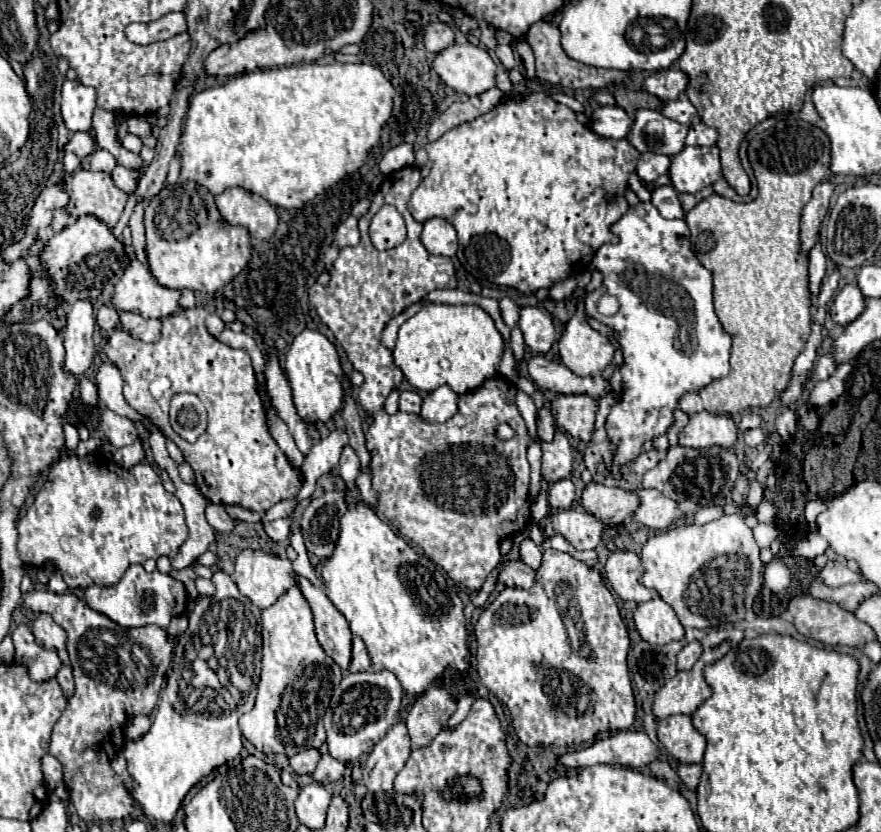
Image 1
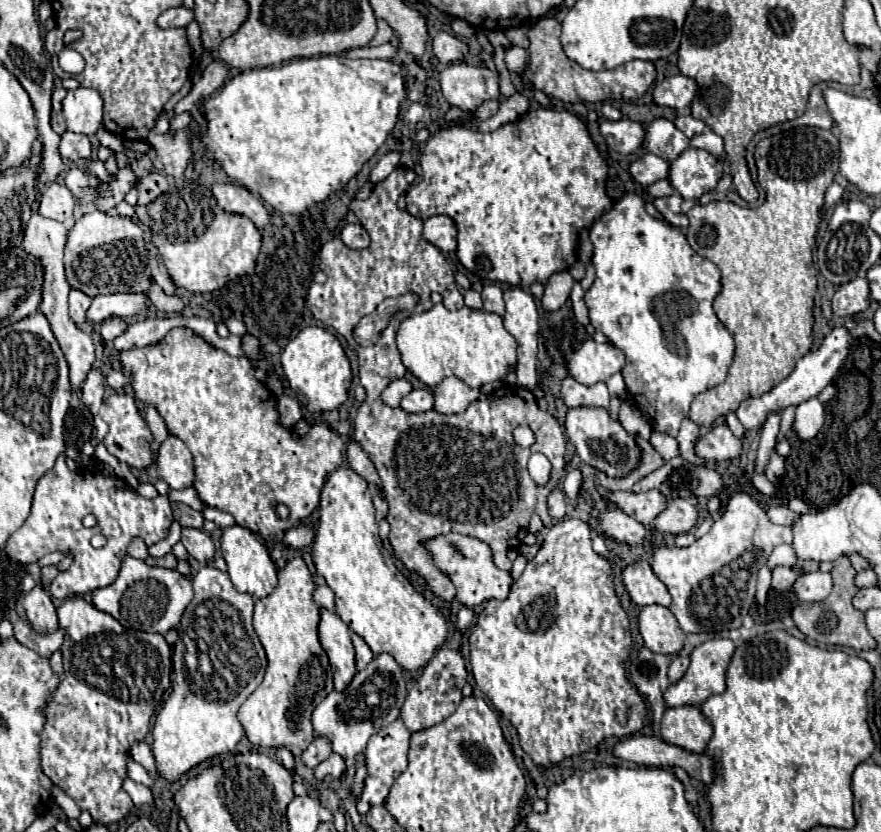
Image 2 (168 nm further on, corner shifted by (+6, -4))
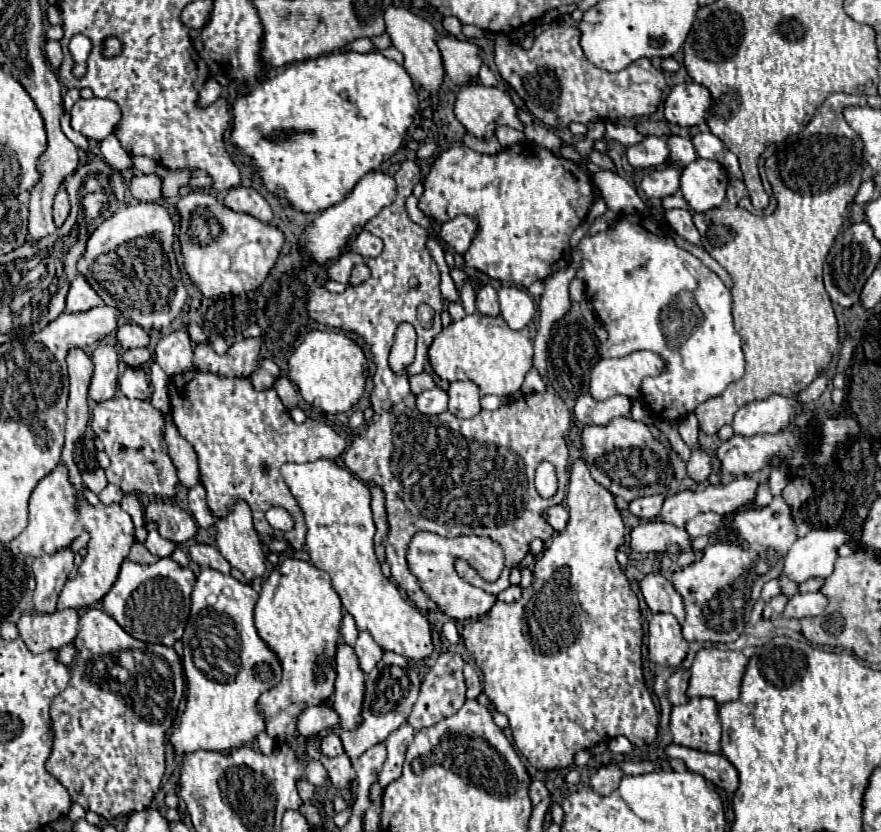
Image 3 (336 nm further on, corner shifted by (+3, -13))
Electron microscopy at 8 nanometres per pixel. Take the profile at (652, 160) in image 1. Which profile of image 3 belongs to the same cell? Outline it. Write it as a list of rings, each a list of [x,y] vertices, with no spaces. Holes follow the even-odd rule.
[[[654,168],[642,178],[640,188],[648,198],[664,198],[676,194],[680,188],[680,172],[676,168]]]

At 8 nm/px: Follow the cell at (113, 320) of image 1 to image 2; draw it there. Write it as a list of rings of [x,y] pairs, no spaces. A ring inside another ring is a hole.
[[[113,317],[113,319],[107,319],[103,321],[101,325],[101,335],[105,341],[113,341],[115,337],[119,337],[119,333],[123,333],[127,329],[127,323],[119,317]]]

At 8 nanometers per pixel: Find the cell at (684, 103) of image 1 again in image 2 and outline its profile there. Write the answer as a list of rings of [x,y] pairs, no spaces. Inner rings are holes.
[[[679,115],[677,119],[675,119],[675,125],[691,139],[691,137],[695,137],[695,135],[699,135],[699,133],[705,133],[707,131],[707,125],[701,121],[701,119],[695,119],[695,117],[691,117],[691,115]]]

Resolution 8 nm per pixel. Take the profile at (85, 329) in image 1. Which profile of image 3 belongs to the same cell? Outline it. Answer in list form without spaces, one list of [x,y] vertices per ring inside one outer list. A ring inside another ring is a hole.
[[[76,276],[70,284],[70,292],[66,296],[66,308],[64,312],[68,314],[78,314],[78,312],[86,312],[94,306],[104,306],[102,298],[98,298],[98,294],[90,288],[90,284],[86,282],[86,278]]]

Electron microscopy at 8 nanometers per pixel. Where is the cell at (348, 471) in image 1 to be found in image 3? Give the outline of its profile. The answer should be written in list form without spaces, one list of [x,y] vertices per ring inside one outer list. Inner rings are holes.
[[[318,460],[308,464],[284,464],[282,476],[306,516],[306,550],[312,564],[332,578],[344,610],[348,610],[358,630],[370,632],[382,650],[392,650],[406,660],[420,662],[434,652],[432,628],[420,610],[406,600],[398,586],[382,574],[374,554],[374,520],[370,510],[370,490],[354,474],[336,462]]]

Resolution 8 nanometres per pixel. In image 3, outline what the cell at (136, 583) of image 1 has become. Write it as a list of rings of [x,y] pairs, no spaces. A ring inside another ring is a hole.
[[[160,558],[152,566],[142,566],[124,560],[120,566],[118,580],[104,596],[102,606],[108,616],[112,616],[130,636],[142,642],[154,642],[172,646],[182,638],[184,622],[190,615],[191,594],[196,584],[196,576],[190,568],[178,566],[172,558]],[[154,580],[156,580],[156,602],[154,602]]]

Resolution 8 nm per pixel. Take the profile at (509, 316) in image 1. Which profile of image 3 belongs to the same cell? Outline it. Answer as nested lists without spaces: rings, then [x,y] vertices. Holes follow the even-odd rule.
[[[488,284],[482,286],[478,290],[476,296],[476,304],[478,304],[478,312],[486,314],[486,316],[500,316],[500,306],[498,306],[498,292]]]

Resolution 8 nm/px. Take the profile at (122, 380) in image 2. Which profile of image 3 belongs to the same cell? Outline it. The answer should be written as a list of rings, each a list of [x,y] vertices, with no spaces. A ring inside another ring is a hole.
[[[128,366],[126,372],[118,378],[118,388],[130,400],[150,398],[150,382],[146,380],[146,374],[142,368],[130,368]]]

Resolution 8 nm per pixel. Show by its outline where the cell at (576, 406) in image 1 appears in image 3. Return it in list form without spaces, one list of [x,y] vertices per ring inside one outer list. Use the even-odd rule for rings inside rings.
[[[614,418],[606,426],[584,426],[580,438],[592,478],[614,496],[622,496],[626,502],[632,502],[640,496],[668,492],[668,482],[674,478],[668,452],[658,440],[654,440],[644,422]]]

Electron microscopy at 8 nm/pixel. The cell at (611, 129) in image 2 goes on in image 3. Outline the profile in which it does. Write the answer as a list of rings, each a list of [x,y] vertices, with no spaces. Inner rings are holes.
[[[646,136],[634,146],[624,146],[628,164],[634,168],[654,168],[666,162],[666,140],[658,136]]]

